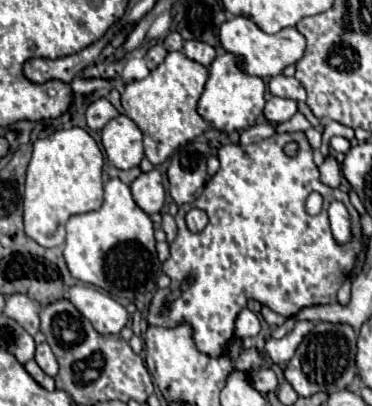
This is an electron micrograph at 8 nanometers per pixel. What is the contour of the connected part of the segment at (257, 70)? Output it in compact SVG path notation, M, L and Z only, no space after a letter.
M236 16L232 20L226 20L220 26L220 44L226 52L240 58L240 70L244 74L270 78L270 76L280 74L288 64L296 64L302 58L306 40L296 28L284 28L278 34L266 34L250 18Z

